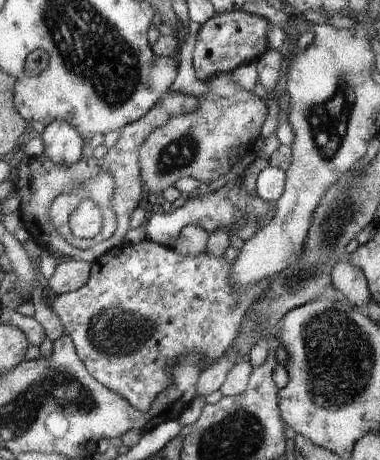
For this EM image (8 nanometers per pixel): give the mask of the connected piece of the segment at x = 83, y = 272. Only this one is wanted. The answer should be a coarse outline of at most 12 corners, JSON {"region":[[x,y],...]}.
{"region":[[68,260],[46,281],[53,297],[84,287],[91,263]]}

